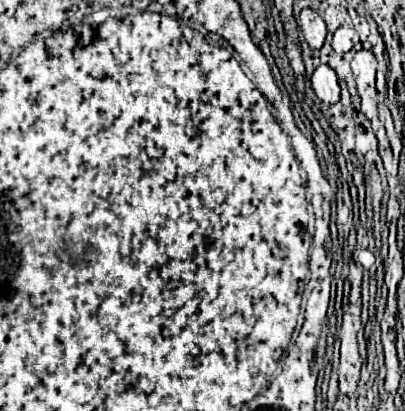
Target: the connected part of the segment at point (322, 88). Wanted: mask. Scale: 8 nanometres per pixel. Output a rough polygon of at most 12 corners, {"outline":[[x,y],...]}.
{"outline":[[319,65],[311,85],[323,103],[339,101],[337,75],[329,65]]}

